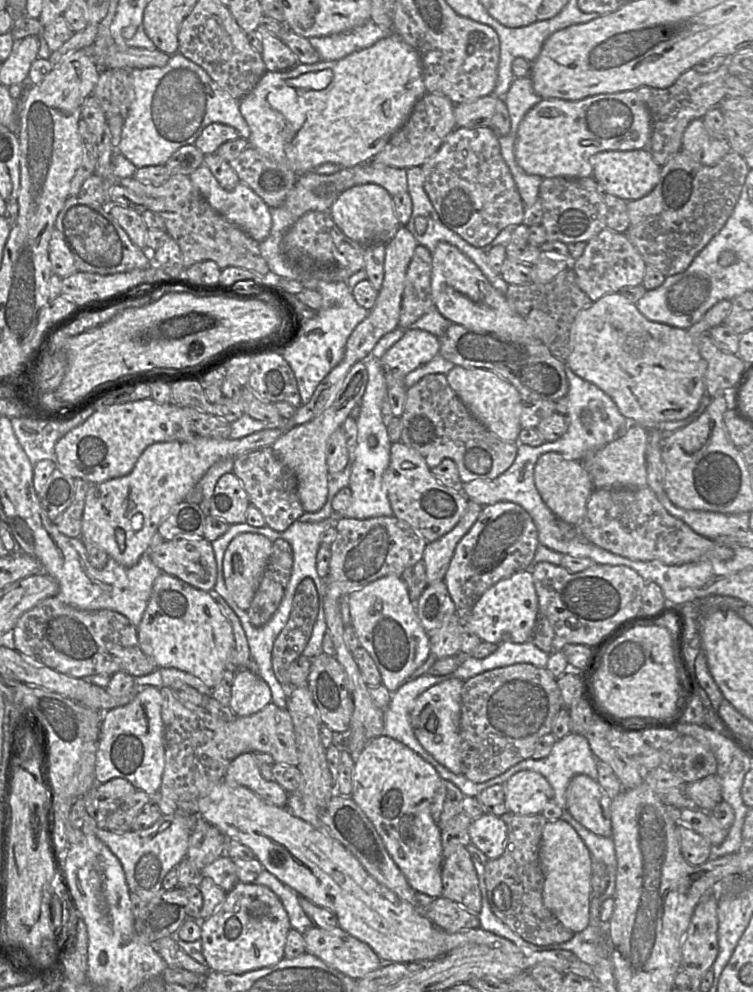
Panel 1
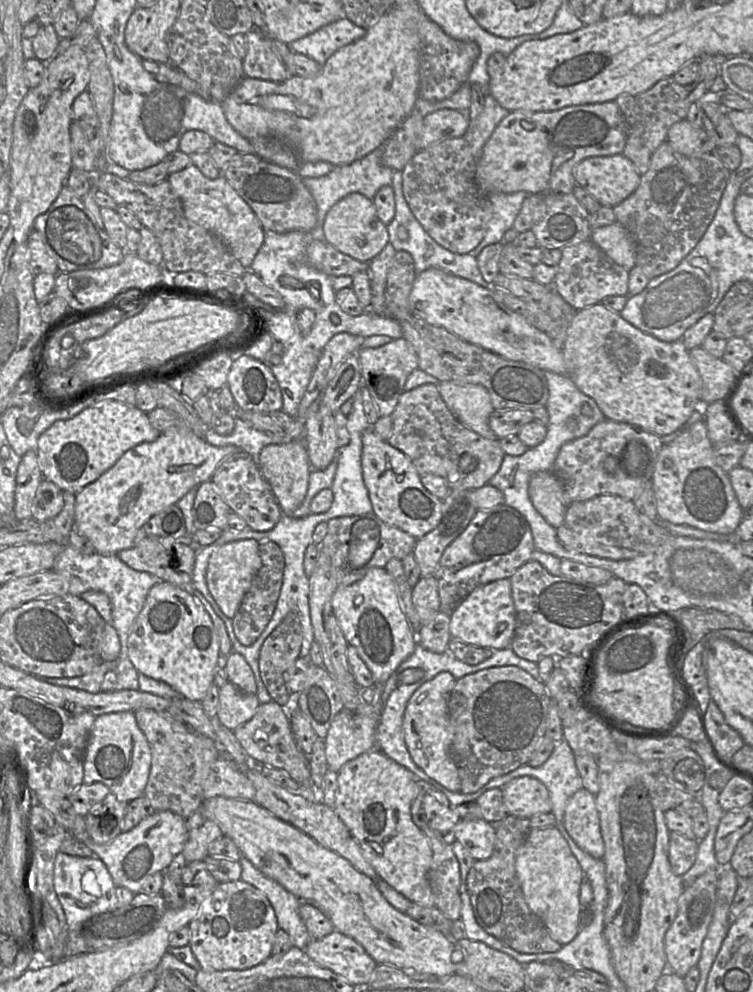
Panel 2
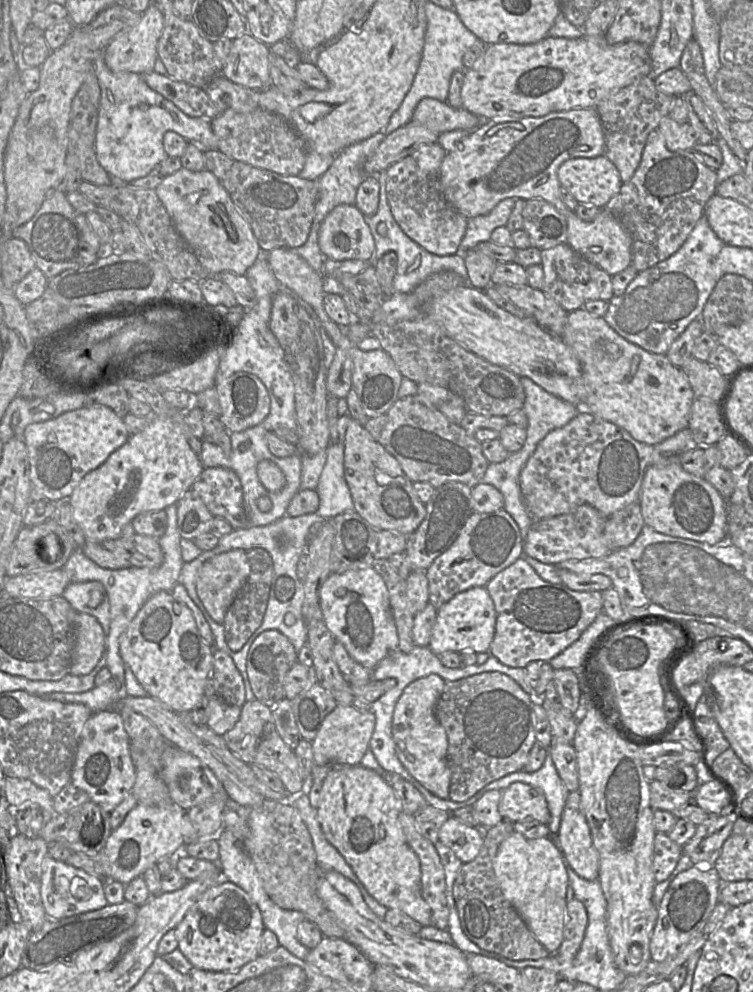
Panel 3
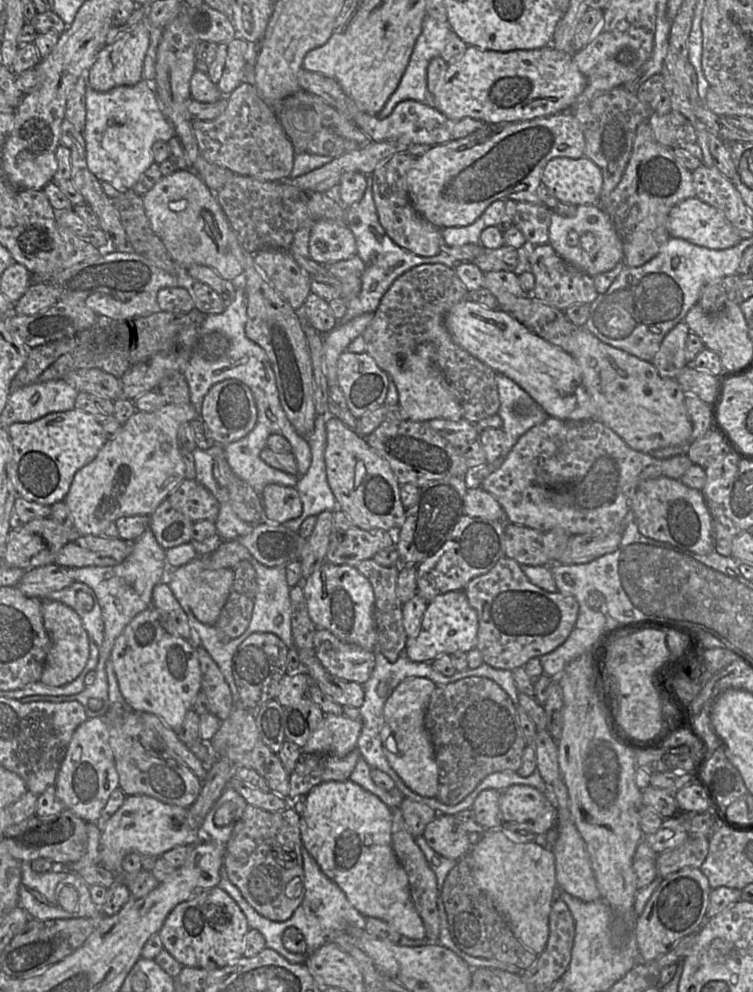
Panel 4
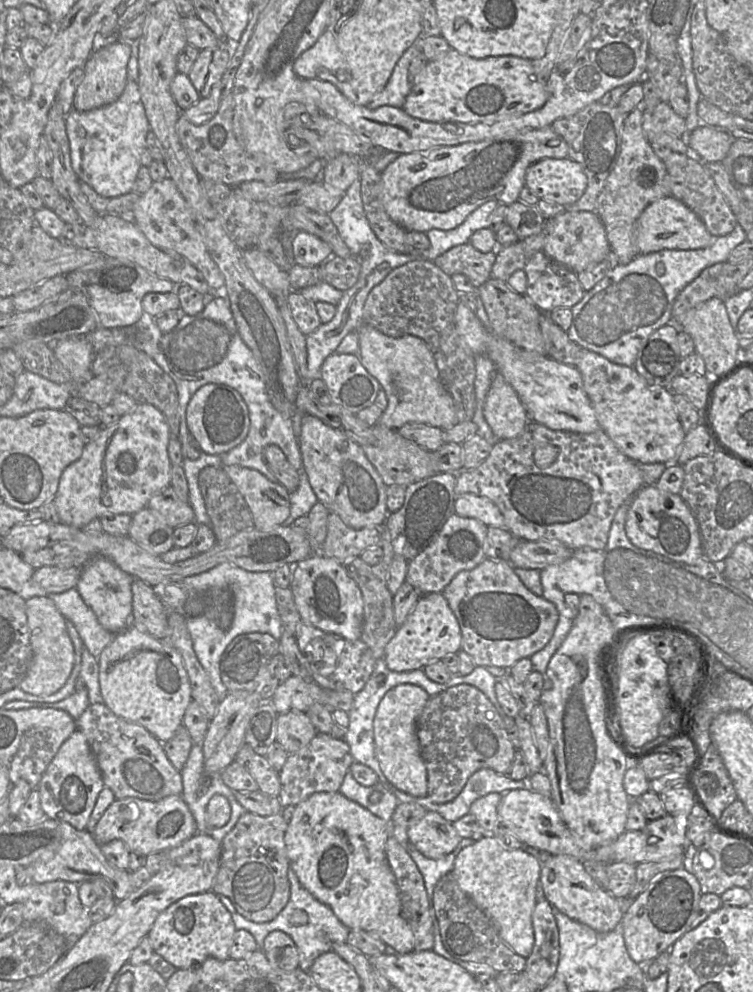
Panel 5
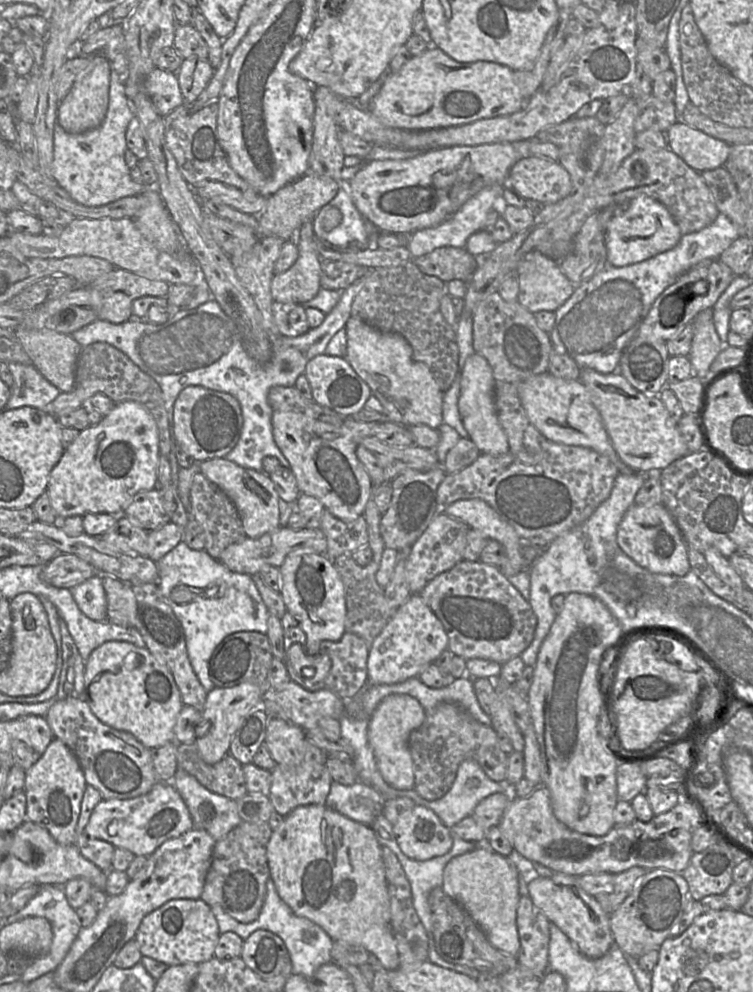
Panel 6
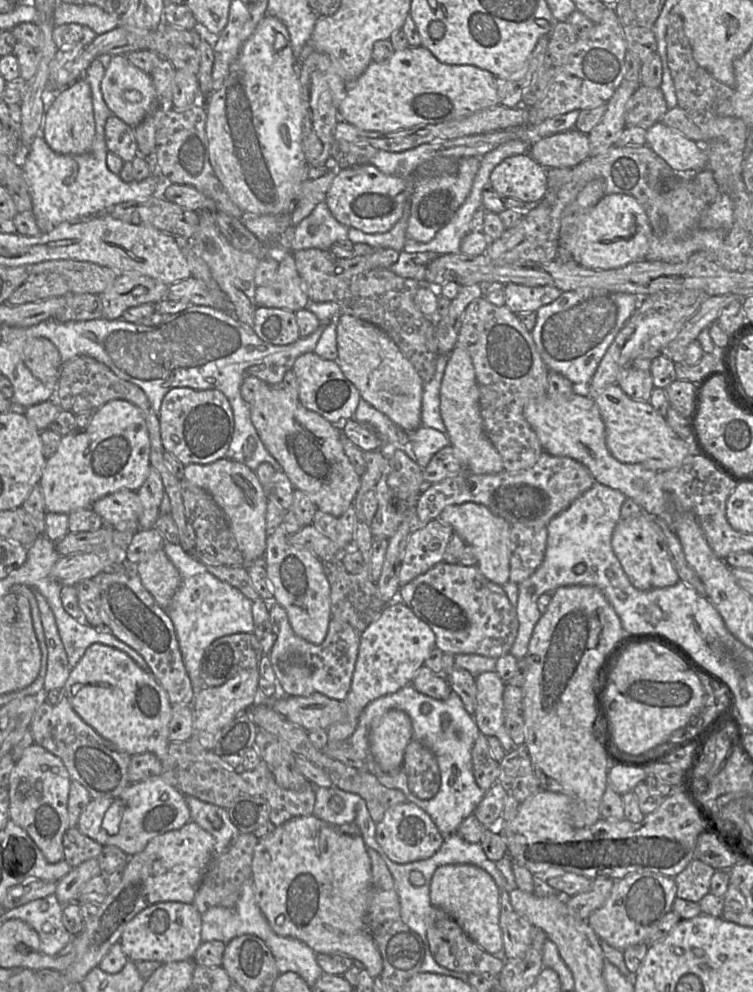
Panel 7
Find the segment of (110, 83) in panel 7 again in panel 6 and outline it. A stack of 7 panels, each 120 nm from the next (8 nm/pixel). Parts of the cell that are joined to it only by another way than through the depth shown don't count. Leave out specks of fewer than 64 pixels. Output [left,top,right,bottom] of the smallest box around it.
[143,68,184,116]

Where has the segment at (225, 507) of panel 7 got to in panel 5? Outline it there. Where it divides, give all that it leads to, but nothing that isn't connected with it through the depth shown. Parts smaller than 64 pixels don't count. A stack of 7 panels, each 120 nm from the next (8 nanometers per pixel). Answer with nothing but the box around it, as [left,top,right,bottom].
[222,465,291,530]

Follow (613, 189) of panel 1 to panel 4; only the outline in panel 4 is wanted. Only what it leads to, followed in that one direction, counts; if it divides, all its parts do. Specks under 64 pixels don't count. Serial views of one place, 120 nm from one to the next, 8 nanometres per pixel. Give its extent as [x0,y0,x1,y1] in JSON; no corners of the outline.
[541,157,603,205]

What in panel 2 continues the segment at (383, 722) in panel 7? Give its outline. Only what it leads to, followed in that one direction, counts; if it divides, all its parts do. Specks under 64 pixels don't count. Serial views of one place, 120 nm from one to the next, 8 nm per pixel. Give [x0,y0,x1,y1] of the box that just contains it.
[403,672,461,792]

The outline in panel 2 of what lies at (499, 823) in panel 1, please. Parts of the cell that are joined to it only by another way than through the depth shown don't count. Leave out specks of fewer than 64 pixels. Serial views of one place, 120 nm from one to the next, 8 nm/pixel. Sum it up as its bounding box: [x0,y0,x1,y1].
[454,819,496,860]

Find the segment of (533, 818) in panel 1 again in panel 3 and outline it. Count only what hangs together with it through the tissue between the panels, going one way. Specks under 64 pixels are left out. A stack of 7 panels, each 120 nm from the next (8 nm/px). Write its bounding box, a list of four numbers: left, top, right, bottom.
[452,821,551,960]

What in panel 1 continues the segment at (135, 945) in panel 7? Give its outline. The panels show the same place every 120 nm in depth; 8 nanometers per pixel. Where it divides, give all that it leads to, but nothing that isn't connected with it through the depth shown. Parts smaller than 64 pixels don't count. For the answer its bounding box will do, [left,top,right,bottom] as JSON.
[200,882,292,974]

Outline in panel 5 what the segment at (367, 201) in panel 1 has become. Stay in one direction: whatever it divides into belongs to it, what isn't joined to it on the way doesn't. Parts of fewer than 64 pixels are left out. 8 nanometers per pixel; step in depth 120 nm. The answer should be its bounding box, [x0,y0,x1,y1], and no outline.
[293,231,333,267]

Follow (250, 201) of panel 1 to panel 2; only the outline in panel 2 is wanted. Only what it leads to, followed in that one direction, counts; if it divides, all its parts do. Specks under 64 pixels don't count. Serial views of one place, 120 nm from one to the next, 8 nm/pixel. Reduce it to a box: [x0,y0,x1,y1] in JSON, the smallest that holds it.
[166,163,266,269]

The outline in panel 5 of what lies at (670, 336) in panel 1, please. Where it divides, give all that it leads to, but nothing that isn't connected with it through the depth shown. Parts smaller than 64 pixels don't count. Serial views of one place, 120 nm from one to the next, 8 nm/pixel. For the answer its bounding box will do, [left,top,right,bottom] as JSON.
[576,346,686,464]

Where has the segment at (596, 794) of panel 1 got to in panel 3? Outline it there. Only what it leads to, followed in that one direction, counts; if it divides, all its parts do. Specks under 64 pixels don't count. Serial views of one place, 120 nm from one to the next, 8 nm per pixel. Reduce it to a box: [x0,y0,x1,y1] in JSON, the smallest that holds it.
[557,792,599,880]

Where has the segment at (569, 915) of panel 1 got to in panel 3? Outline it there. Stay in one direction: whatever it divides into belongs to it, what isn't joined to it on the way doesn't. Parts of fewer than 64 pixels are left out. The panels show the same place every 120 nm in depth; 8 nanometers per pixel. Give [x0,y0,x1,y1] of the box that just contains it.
[493,831,569,953]

